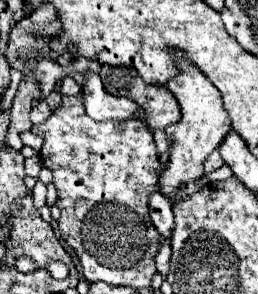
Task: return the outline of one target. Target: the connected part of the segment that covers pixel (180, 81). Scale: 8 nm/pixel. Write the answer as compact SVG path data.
M180 48L170 50L172 58L176 60L176 68L180 74L168 80L166 88L176 96L180 108L182 108L182 118L174 126L168 126L164 132L170 142L170 160L164 166L162 178L160 178L160 192L164 196L170 196L174 190L178 190L180 184L198 180L204 176L204 160L222 144L222 140L232 132L232 124L228 120L228 114L222 106L222 96L214 88L214 84L208 80L204 72L200 72Z

